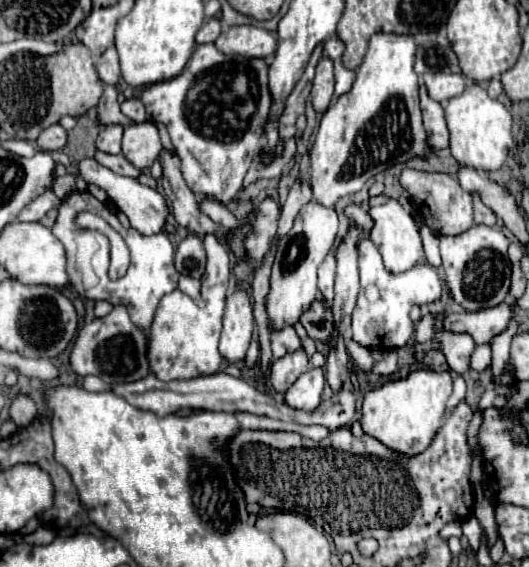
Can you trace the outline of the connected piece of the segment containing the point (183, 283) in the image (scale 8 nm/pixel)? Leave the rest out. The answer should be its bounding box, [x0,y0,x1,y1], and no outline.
[178,274,201,300]

